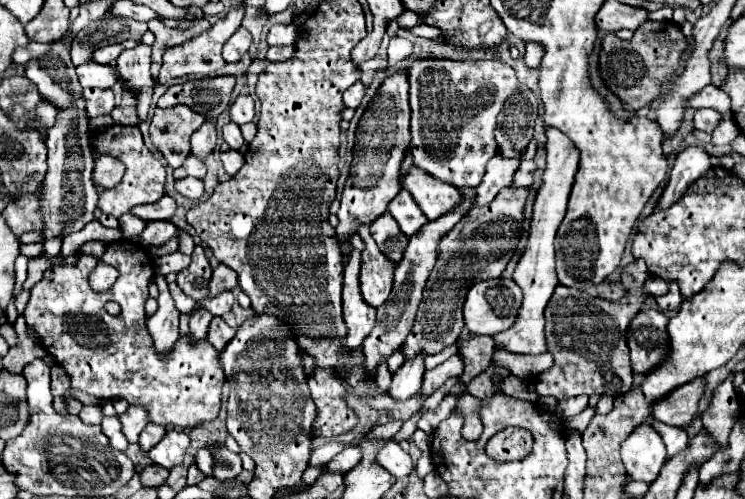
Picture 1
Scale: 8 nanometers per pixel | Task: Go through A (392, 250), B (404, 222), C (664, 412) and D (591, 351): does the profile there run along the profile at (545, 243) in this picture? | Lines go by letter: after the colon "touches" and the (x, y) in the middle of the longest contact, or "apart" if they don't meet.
A: apart
B: apart
C: apart
D: touches (545, 319)

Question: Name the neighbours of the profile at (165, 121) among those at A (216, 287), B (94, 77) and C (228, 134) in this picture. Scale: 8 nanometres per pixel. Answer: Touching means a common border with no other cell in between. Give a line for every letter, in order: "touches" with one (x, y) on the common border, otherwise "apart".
A: apart
B: apart
C: apart

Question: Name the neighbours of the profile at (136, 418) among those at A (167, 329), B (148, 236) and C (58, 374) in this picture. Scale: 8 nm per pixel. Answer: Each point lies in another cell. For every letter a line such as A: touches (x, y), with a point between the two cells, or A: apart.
A: apart
B: apart
C: apart

